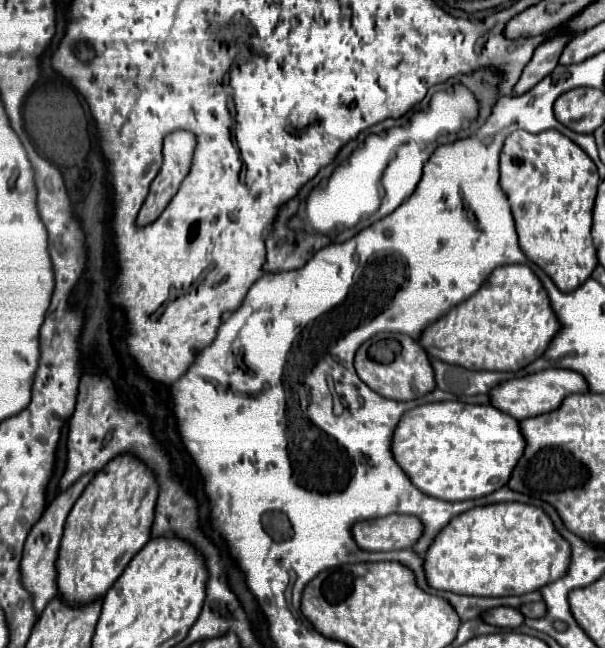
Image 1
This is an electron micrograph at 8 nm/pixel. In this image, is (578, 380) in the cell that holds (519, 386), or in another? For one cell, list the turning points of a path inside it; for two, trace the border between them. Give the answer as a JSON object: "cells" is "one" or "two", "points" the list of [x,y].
{"cells":"one","points":[[521,384]]}

